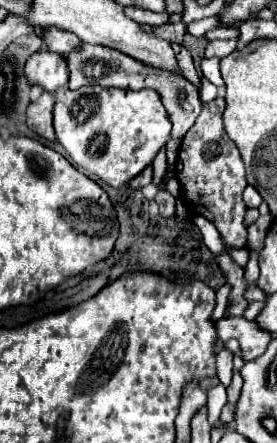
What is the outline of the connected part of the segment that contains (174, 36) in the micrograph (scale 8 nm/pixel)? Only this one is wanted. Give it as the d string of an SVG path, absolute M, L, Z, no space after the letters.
M167 22L165 26L159 26L159 28L143 26L143 30L145 30L145 32L155 34L155 36L159 36L159 38L167 40L167 42L175 42L175 44L181 44L181 42L183 42L183 36L185 36L185 32L187 32L187 28L185 28L185 24L183 24L183 22L177 22L177 24Z

